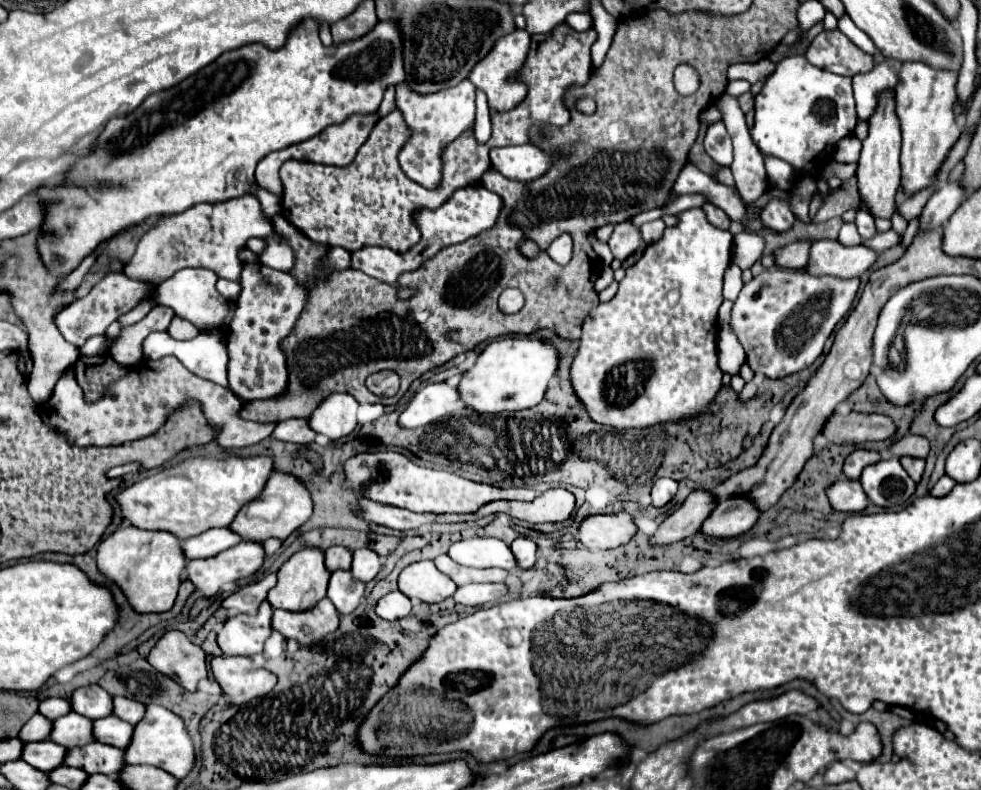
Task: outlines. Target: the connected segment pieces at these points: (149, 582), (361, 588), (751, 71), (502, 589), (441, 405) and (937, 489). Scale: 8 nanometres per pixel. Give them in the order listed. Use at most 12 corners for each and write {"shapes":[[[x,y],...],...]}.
{"shapes":[[[125,527],[97,569],[133,611],[173,607],[187,565],[171,533]],[[349,569],[331,573],[327,597],[341,615],[355,611],[365,583]],[[771,59],[735,63],[729,81],[745,79],[751,85],[765,81],[775,71]],[[471,583],[453,599],[467,607],[495,603],[507,593],[505,583]],[[427,385],[397,423],[425,427],[459,403],[457,387]],[[949,475],[935,483],[931,489],[933,497],[945,497],[953,487],[953,481]]]}

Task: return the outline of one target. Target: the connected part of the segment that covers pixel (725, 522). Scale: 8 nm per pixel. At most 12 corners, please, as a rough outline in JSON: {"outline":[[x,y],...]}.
{"outline":[[745,497],[721,501],[701,525],[707,537],[747,533],[759,513]]}

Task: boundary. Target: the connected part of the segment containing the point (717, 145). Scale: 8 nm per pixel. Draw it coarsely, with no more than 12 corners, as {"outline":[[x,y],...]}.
{"outline":[[723,121],[705,135],[705,151],[723,167],[733,161],[731,137]]}

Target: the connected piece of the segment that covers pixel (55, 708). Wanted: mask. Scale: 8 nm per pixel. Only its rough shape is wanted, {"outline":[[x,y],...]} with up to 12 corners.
{"outline":[[61,697],[43,699],[39,713],[51,721],[67,715],[71,705]]}

